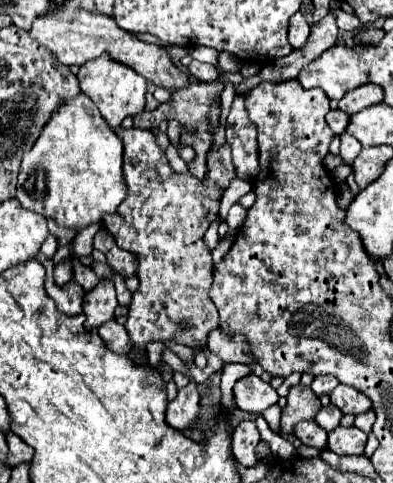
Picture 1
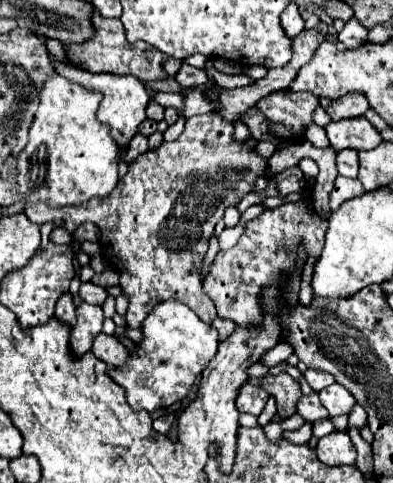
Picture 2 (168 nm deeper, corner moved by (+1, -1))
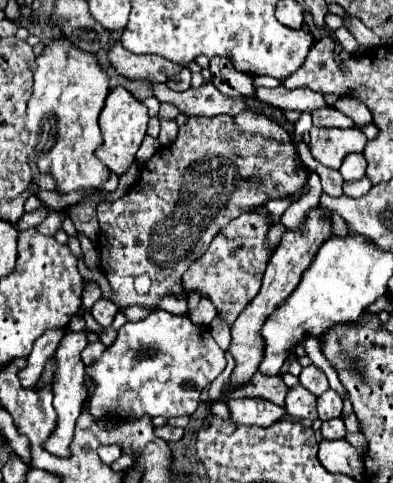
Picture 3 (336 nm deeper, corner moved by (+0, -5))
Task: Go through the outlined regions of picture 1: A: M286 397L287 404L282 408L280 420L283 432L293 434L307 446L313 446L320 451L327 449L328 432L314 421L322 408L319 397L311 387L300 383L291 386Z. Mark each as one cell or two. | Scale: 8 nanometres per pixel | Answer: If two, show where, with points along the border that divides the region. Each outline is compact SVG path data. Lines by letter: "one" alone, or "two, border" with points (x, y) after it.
A: two, border (313, 420), (305, 419), (298, 421), (292, 427), (292, 433)

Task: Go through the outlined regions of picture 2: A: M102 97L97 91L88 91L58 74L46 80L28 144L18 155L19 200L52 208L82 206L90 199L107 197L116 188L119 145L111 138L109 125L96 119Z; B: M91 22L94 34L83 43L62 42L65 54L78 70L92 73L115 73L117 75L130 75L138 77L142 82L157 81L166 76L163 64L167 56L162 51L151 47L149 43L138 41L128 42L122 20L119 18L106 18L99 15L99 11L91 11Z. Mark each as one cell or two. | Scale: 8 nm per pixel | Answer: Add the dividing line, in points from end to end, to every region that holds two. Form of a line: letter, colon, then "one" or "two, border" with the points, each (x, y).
A: one
B: one

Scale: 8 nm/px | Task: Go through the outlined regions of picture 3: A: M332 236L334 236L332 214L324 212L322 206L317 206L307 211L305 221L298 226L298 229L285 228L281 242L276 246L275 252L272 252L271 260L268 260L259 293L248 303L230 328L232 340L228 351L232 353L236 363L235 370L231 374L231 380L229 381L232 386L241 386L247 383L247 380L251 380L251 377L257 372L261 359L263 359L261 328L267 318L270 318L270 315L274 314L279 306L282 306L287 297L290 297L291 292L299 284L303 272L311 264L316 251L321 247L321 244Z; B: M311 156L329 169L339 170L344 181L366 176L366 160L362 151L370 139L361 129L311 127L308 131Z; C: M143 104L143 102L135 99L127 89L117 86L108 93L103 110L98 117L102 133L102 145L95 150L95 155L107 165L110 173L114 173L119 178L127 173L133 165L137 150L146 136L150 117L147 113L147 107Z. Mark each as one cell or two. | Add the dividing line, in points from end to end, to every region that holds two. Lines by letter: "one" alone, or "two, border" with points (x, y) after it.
A: one
B: two, border (361, 152), (349, 153), (342, 160), (339, 169)
C: one

